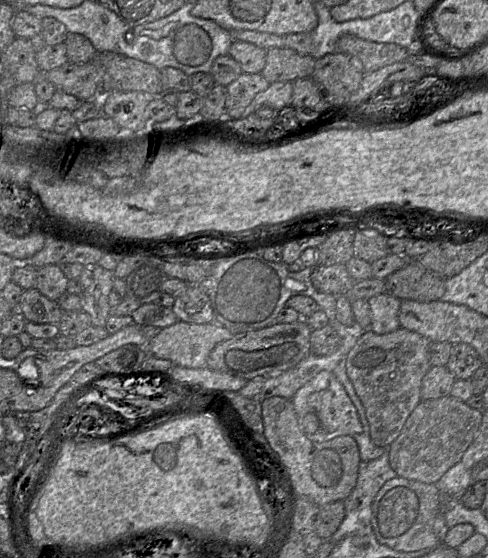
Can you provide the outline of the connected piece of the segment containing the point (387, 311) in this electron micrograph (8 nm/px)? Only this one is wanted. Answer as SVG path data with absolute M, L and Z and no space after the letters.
M388 293L376 295L368 300L371 311L369 330L386 334L400 327L398 318L401 300Z

